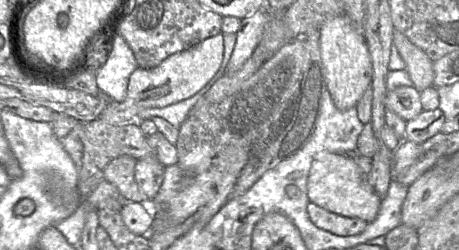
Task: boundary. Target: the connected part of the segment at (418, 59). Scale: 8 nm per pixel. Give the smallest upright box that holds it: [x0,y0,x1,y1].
[393,29,434,92]

